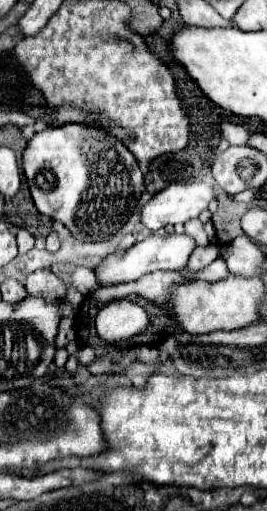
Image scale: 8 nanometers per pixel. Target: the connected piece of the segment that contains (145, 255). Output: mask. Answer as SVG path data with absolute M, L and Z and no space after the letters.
M151 233L143 241L129 247L123 257L109 255L107 259L103 259L103 263L95 269L95 273L97 273L97 279L99 279L101 287L127 283L127 281L137 281L145 273L151 273L151 271L157 271L157 269L183 269L187 265L187 261L189 261L191 253L195 251L195 247L197 247L195 239L185 235L185 233L181 233L181 235L177 235L177 233L173 233L173 235Z

